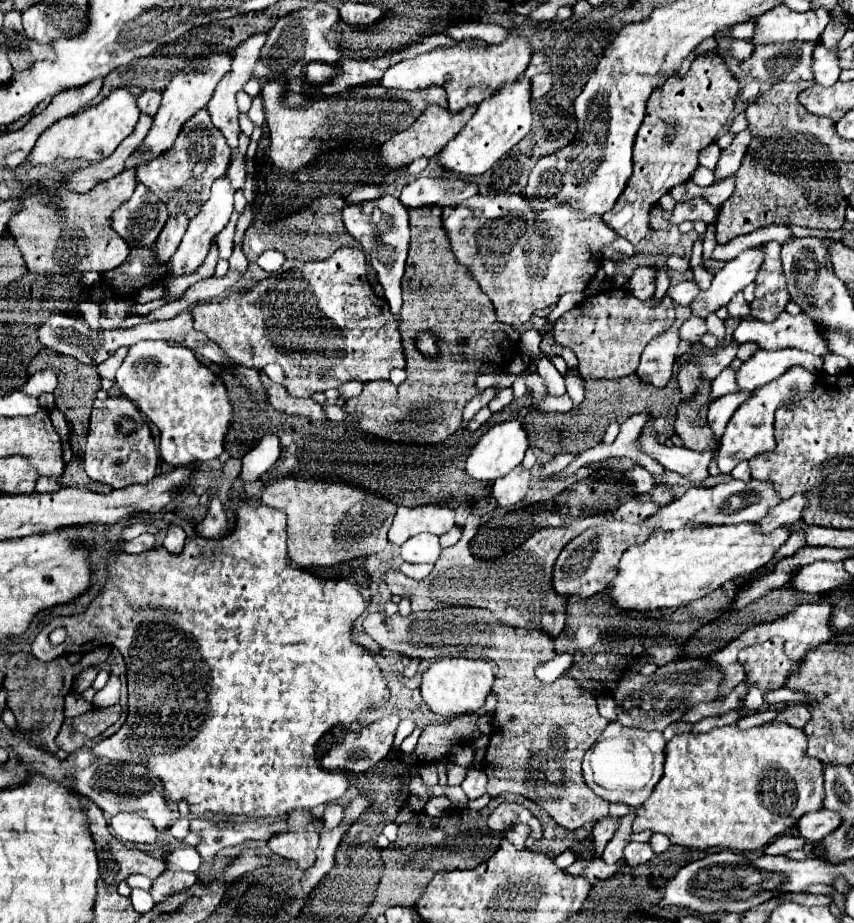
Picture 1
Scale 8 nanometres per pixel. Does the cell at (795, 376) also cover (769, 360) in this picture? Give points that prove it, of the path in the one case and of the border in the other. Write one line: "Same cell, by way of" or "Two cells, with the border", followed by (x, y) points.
Two cells, with the border (760, 387), (770, 383), (770, 381), (774, 381), (774, 379), (779, 379), (794, 365), (802, 365), (810, 373), (816, 374)

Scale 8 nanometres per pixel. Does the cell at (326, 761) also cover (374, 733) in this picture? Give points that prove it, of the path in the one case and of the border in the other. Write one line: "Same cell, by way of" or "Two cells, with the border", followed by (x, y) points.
Same cell, by way of (351, 747)

